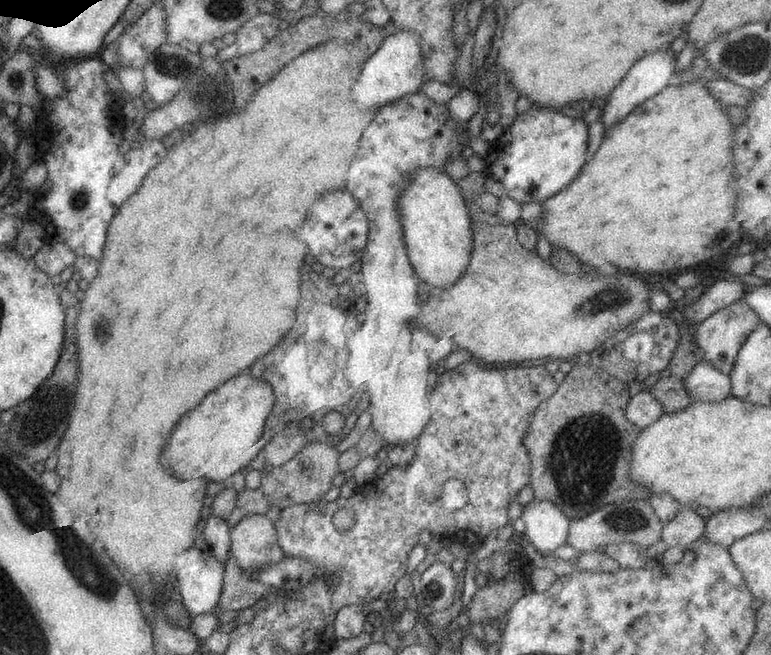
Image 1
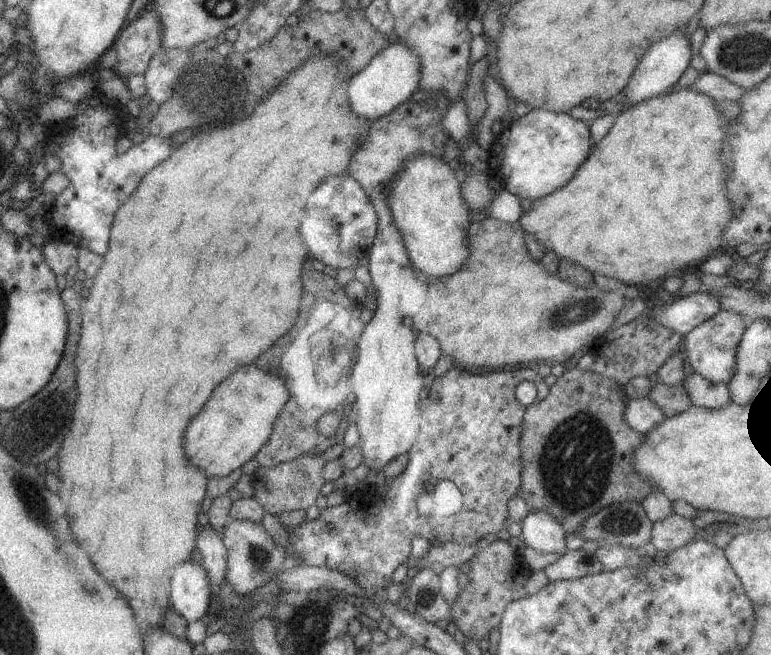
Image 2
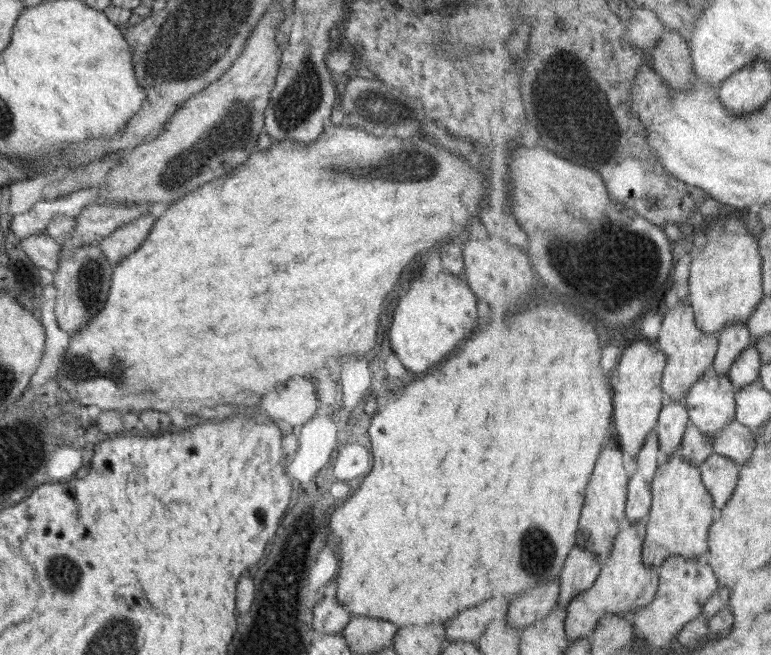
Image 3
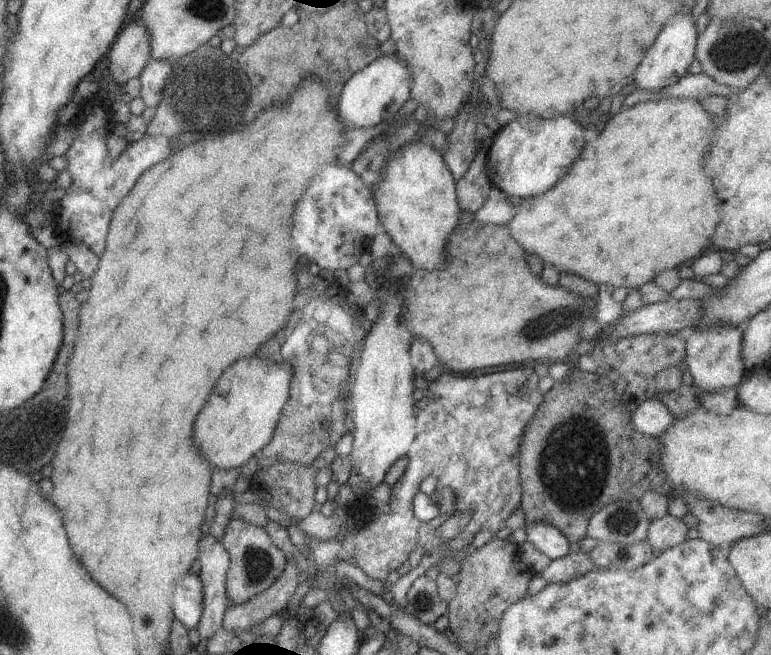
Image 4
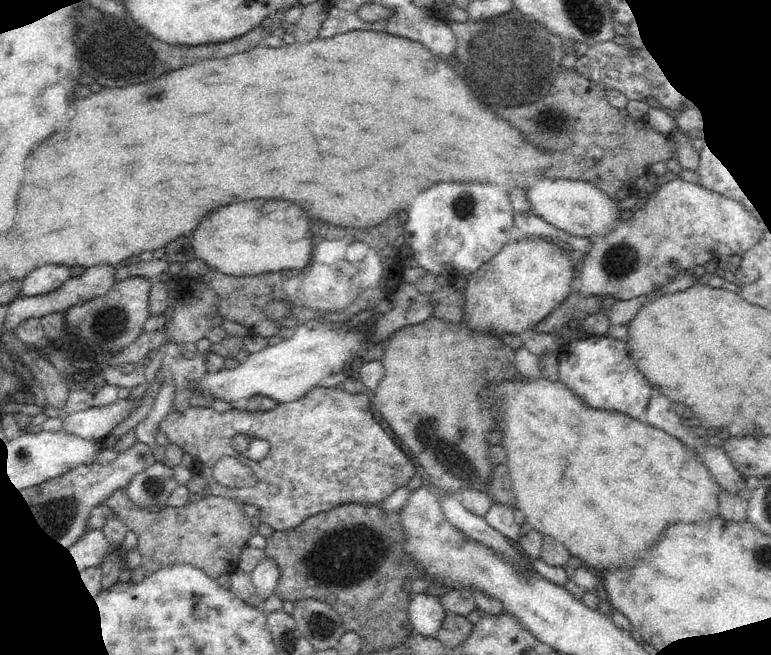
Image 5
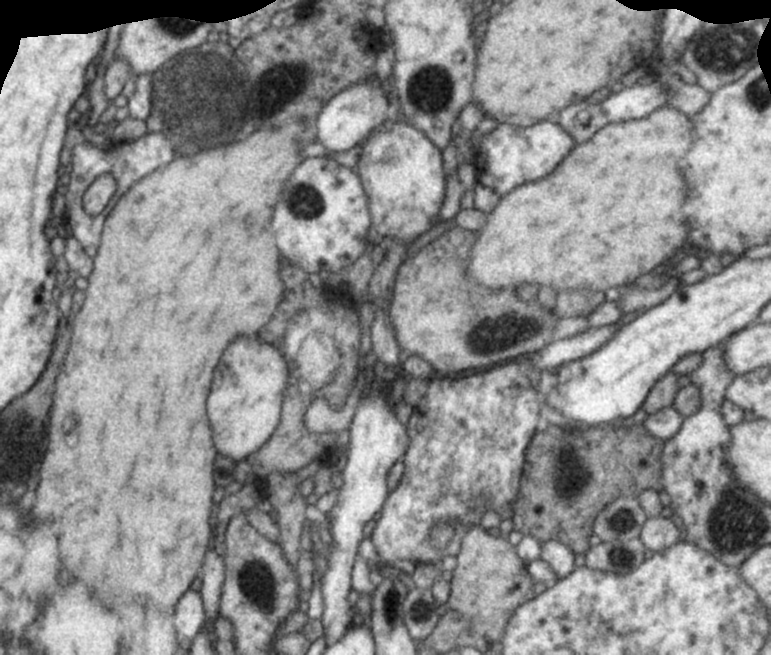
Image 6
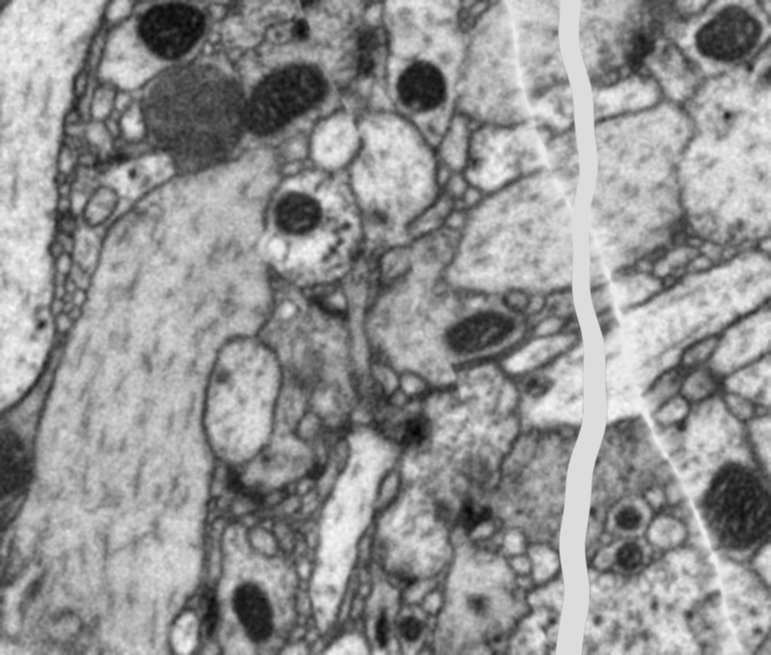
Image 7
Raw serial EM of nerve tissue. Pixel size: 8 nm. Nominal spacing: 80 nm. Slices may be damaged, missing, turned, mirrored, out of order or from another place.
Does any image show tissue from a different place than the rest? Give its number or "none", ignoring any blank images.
3

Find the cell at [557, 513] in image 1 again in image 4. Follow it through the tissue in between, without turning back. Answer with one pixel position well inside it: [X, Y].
[546, 538]

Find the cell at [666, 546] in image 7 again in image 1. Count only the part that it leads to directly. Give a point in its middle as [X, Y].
[687, 527]

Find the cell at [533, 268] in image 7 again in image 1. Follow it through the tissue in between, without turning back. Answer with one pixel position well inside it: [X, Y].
[657, 198]

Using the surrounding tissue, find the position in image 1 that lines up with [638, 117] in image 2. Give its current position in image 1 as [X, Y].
[631, 120]

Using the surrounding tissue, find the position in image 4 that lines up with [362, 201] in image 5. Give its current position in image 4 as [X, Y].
[262, 291]

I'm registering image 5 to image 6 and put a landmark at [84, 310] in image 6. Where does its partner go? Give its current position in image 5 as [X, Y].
[264, 51]

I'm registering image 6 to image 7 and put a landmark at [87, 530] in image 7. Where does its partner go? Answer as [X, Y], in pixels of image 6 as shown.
[94, 517]

